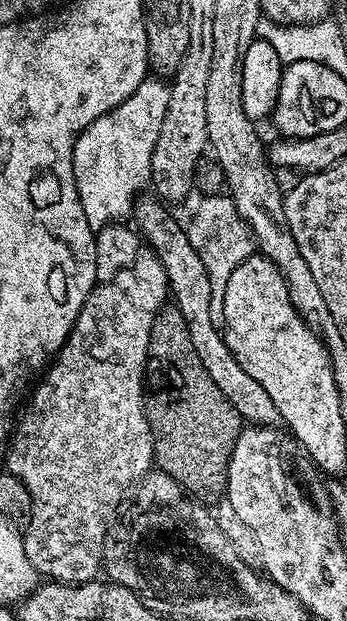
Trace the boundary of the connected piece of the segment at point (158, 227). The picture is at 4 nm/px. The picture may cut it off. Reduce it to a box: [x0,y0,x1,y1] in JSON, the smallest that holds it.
[131,193,281,427]

